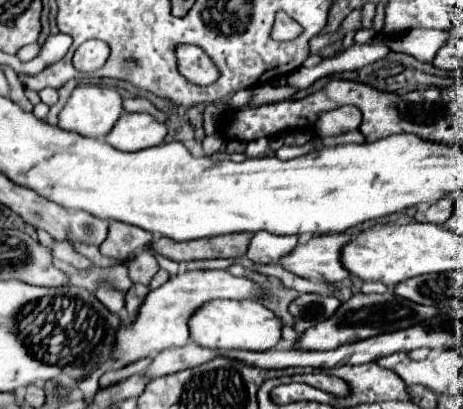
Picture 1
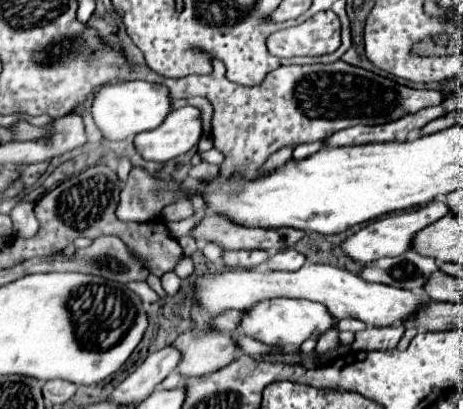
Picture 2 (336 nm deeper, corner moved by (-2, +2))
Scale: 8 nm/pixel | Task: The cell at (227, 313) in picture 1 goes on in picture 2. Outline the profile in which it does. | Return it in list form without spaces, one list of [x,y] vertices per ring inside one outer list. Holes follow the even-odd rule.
[[[272,298],[262,300],[246,310],[242,316],[240,328],[246,336],[276,348],[292,348],[298,350],[300,344],[308,338],[318,338],[322,332],[332,328],[332,316],[326,312],[326,306],[310,300],[292,300],[292,298]]]

